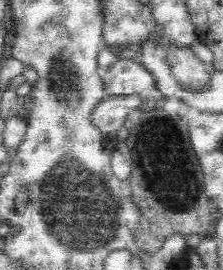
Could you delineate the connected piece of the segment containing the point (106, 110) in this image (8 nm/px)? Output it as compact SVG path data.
M135 94L130 96L107 96L98 104L94 114L97 126L107 138L117 143L117 131L122 126L128 125L128 116L131 110L137 110L145 95Z

